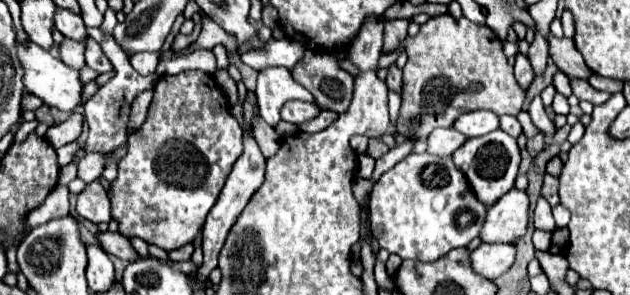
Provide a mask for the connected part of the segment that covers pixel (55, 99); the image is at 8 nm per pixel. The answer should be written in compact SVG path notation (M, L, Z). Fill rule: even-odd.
M35 43L17 45L17 51L19 51L23 71L25 71L23 83L31 95L37 95L39 99L43 99L43 103L57 107L59 111L73 111L75 107L81 105L83 81L81 81L77 69L65 65L61 59L55 59L49 51L39 49L39 45L35 45Z

